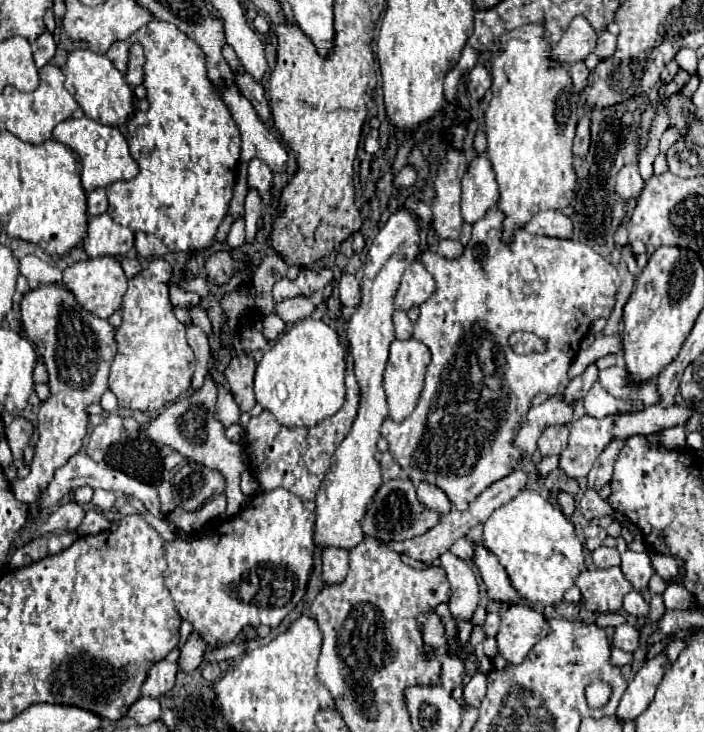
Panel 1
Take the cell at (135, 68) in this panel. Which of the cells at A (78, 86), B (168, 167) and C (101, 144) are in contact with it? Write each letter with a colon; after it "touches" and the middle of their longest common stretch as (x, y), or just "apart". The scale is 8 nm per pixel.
A: touches (126, 81)
B: touches (144, 58)
C: apart

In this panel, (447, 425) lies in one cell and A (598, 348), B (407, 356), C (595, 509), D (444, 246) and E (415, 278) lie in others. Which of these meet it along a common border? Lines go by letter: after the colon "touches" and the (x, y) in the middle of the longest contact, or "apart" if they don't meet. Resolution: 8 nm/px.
A: touches (569, 366)
B: touches (423, 381)
C: apart
D: touches (448, 257)
E: touches (433, 279)

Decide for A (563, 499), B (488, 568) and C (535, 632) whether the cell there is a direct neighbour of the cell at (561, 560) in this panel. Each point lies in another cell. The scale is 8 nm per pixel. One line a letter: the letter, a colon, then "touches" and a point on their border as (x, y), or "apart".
A: touches (563, 514)
B: touches (504, 571)
C: touches (533, 604)

